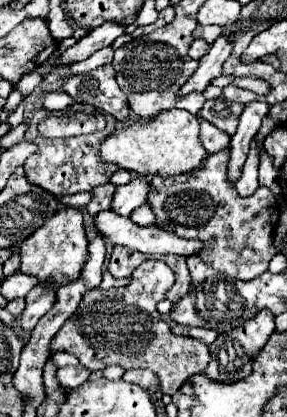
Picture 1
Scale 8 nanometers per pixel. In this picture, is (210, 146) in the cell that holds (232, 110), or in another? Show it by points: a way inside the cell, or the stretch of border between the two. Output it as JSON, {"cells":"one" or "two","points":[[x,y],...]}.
{"cells":"two","points":[[198,117],[205,118],[205,120],[214,124],[219,130],[223,130],[223,132],[231,136]]}

